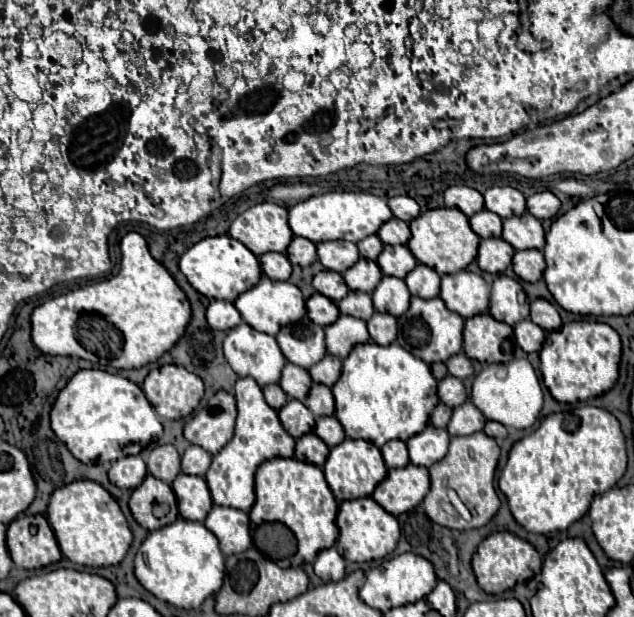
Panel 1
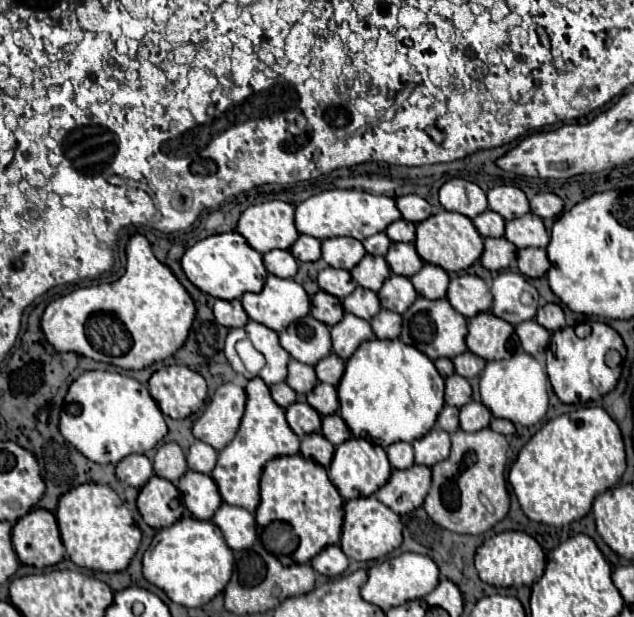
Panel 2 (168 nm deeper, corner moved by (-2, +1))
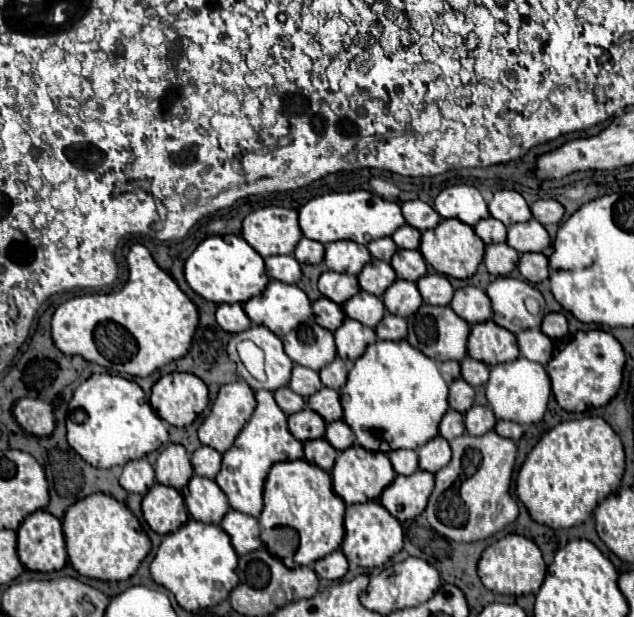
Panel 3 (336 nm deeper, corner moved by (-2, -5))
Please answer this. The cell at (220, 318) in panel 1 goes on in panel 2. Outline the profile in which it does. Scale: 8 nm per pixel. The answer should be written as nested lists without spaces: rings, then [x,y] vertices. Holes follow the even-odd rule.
[[[216,299],[216,303],[214,303],[214,317],[224,327],[242,327],[242,325],[248,323],[248,315],[242,309],[238,299],[234,299],[234,301]]]

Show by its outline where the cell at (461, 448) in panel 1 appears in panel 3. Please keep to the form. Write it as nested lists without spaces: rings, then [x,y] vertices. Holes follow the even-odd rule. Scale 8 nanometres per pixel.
[[[488,431],[480,437],[464,433],[452,439],[450,447],[450,463],[436,473],[436,485],[426,507],[430,527],[446,539],[472,543],[486,539],[516,521],[518,505],[510,495],[510,481],[516,463],[514,441],[500,437],[496,431]]]

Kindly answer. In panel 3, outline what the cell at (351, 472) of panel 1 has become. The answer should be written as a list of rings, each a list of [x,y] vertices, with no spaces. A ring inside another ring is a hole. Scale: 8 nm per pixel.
[[[358,443],[340,451],[338,459],[332,467],[332,481],[334,481],[334,491],[344,499],[344,503],[366,503],[372,499],[378,499],[380,493],[394,481],[396,473],[392,469],[392,463],[386,453],[382,451],[368,451],[360,447]]]

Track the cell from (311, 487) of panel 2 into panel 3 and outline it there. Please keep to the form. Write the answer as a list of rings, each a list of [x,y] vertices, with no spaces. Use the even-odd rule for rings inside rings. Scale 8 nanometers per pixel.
[[[282,461],[276,463],[266,479],[264,489],[264,509],[260,515],[261,539],[264,545],[267,541],[282,538],[286,529],[266,531],[266,527],[292,527],[298,531],[300,547],[294,553],[294,561],[298,565],[310,565],[328,553],[336,551],[344,539],[344,501],[332,489],[332,477],[328,471],[298,461]],[[285,530],[285,531],[284,531]],[[282,531],[282,534],[280,534]],[[282,535],[282,536],[280,536]],[[268,539],[268,540],[267,540]]]

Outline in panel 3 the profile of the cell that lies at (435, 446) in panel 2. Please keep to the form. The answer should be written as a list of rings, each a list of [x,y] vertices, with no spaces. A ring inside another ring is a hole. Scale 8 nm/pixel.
[[[436,435],[418,449],[418,457],[420,457],[420,469],[436,473],[450,461],[450,445],[446,439]]]

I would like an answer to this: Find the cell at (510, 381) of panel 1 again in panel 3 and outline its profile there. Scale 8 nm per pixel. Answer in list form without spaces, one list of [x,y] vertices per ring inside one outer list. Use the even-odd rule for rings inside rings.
[[[518,357],[510,363],[500,363],[490,369],[490,379],[486,383],[486,399],[492,405],[498,419],[516,421],[522,425],[538,423],[548,405],[550,397],[550,377],[540,363],[530,363],[526,357]]]

